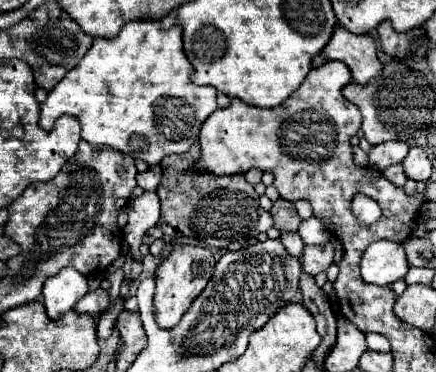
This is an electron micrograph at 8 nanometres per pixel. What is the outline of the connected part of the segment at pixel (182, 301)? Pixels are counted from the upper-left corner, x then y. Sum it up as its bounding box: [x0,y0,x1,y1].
[154,246,214,328]

